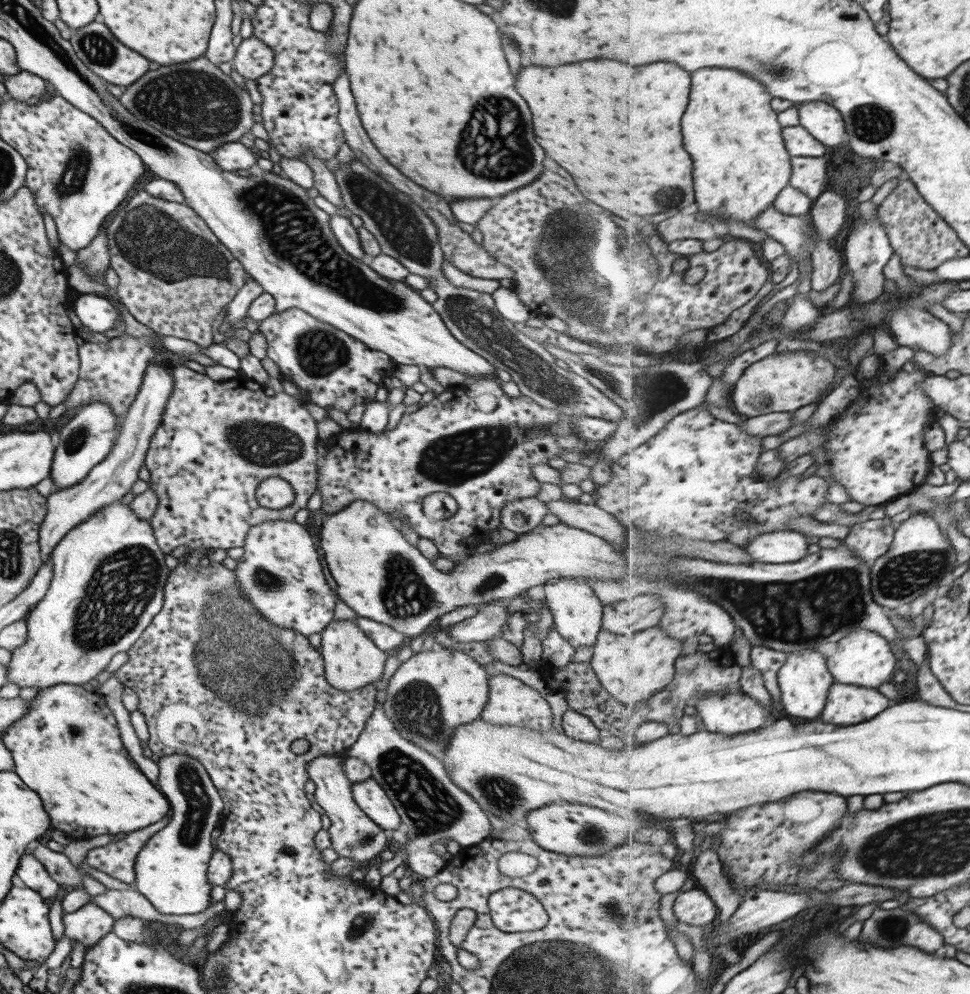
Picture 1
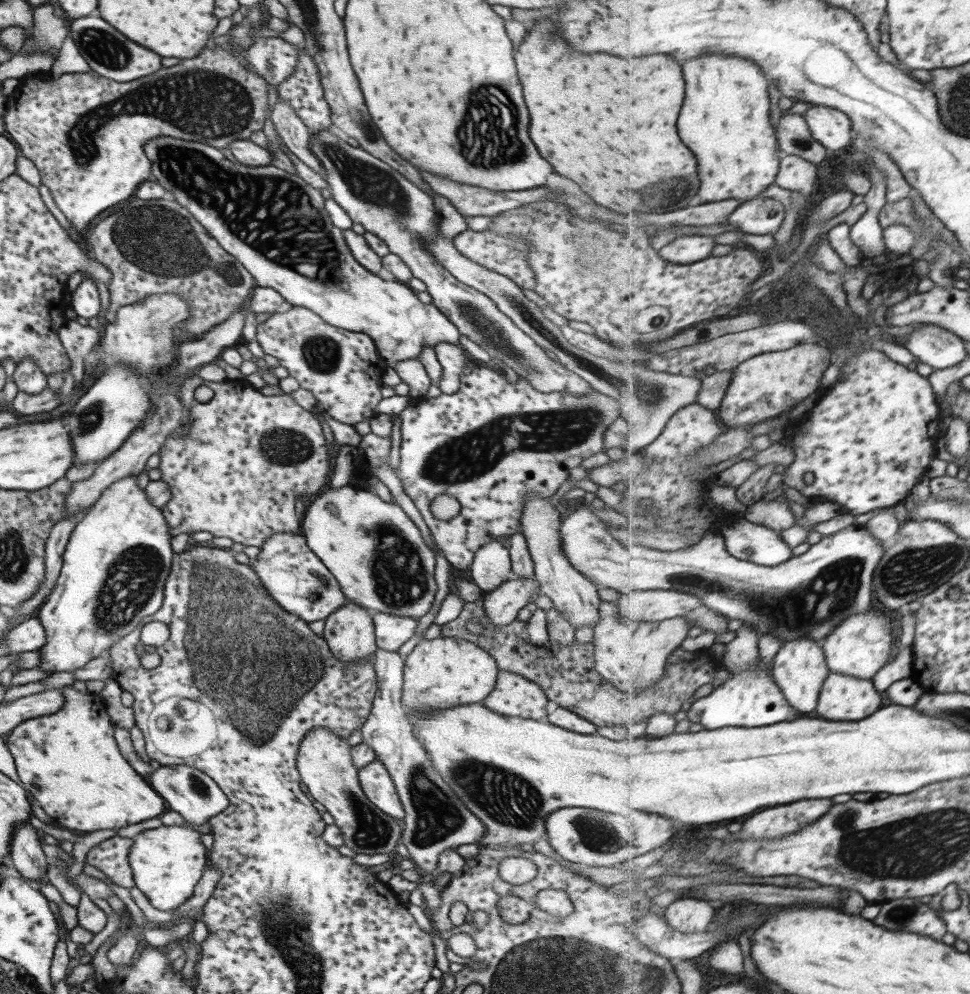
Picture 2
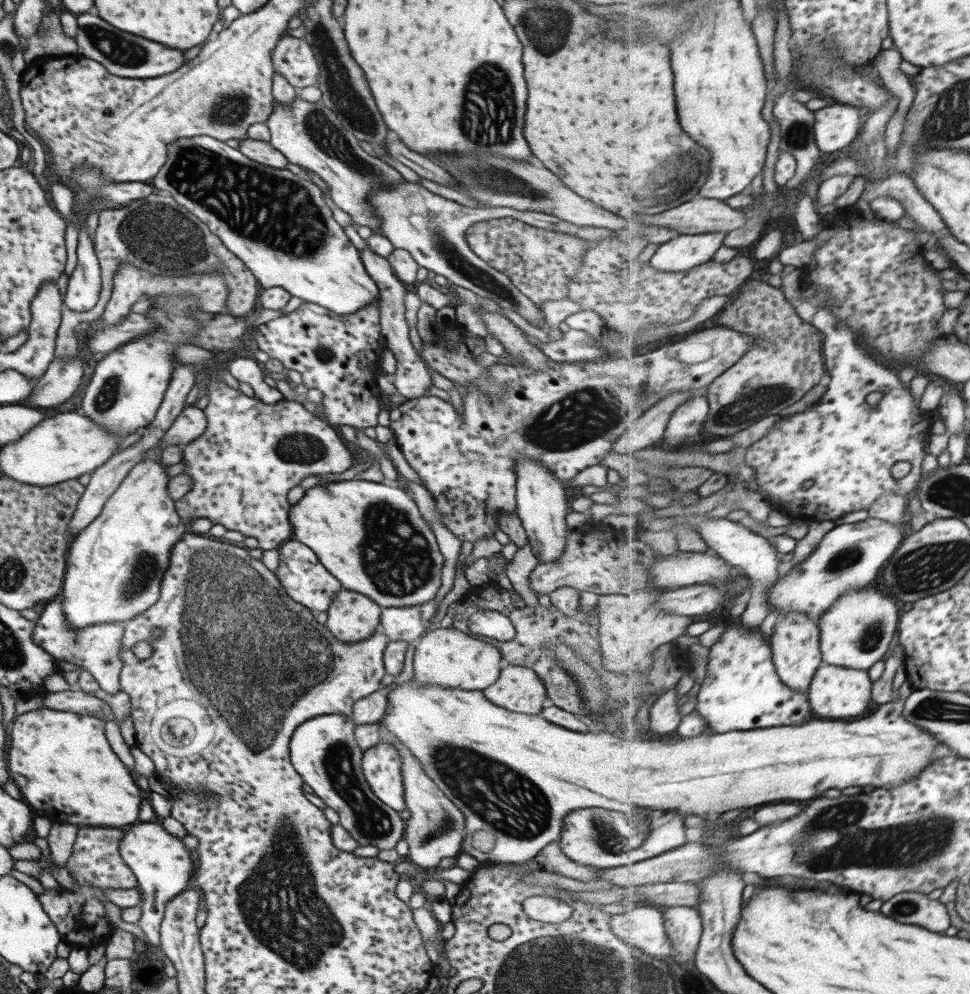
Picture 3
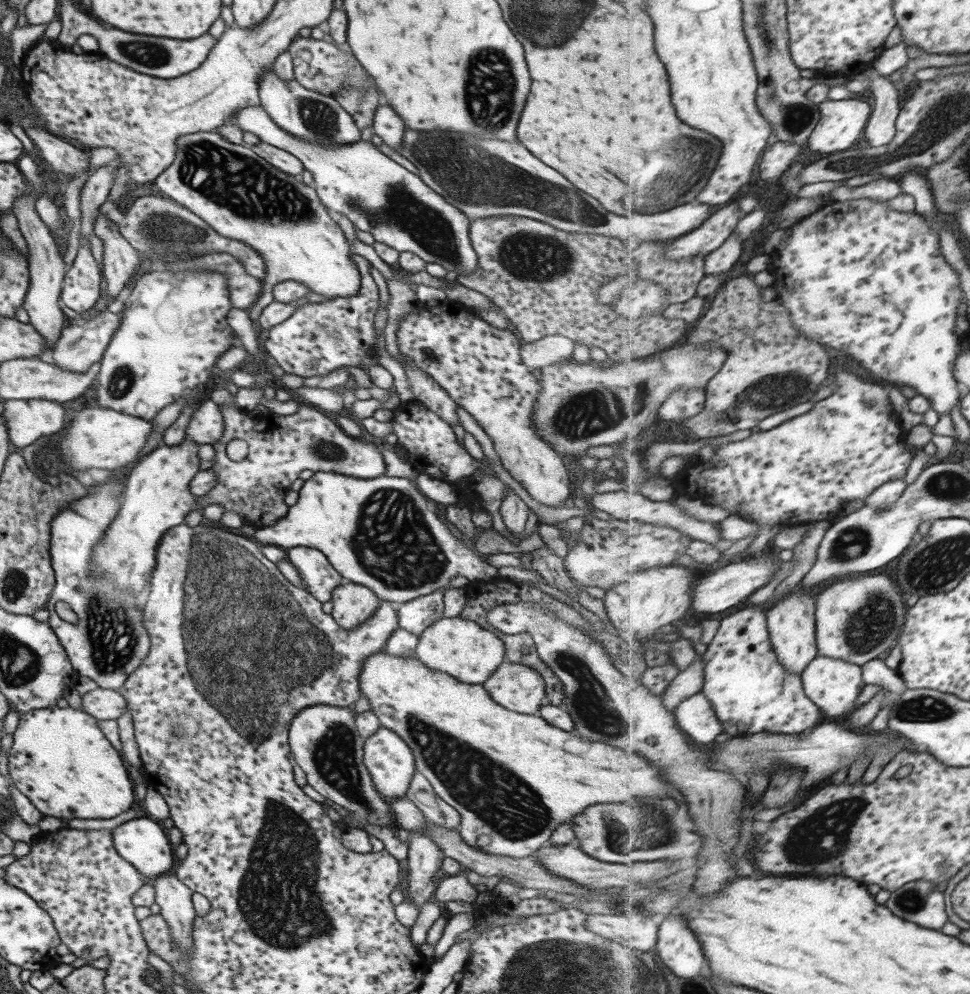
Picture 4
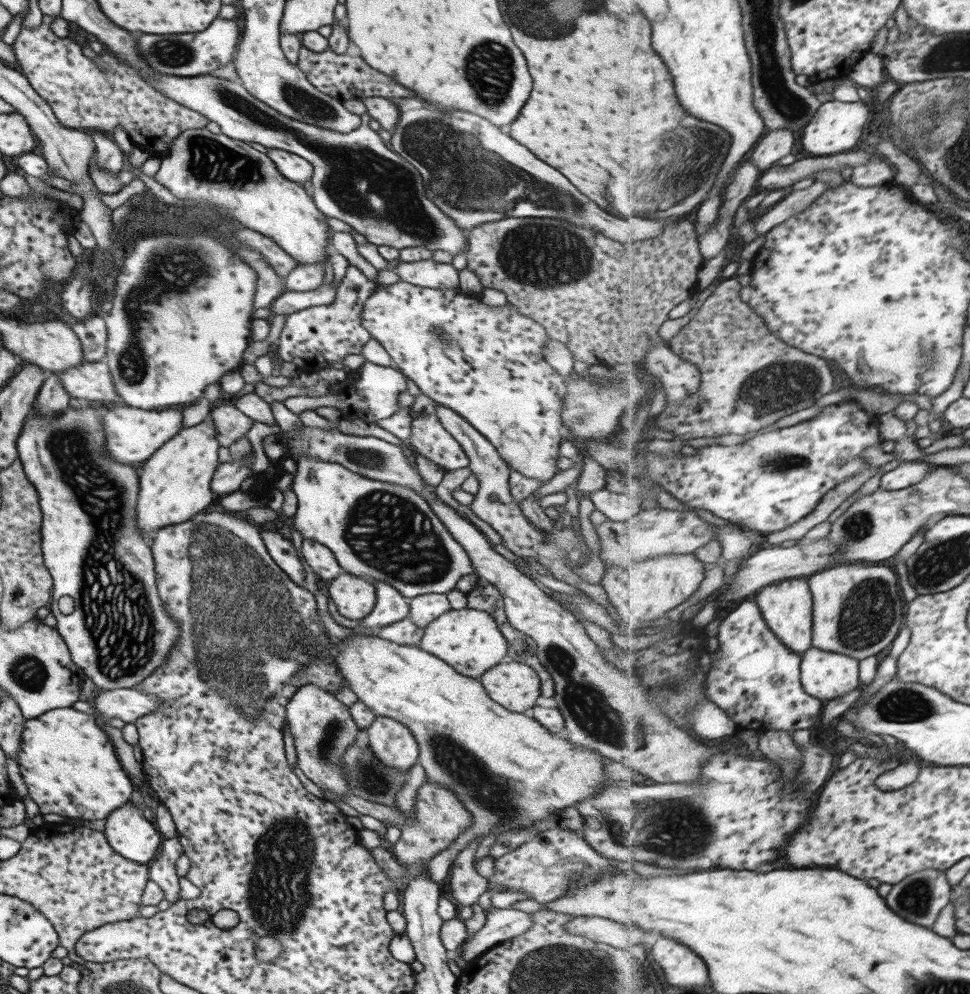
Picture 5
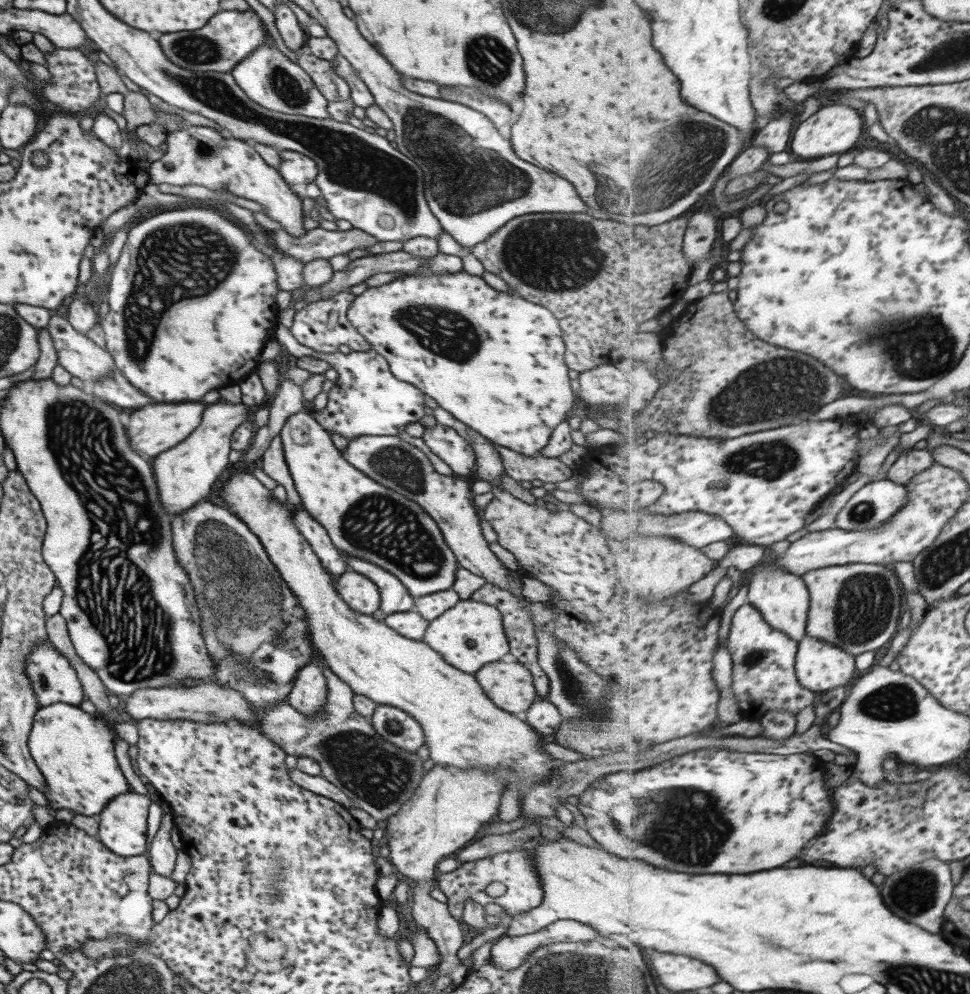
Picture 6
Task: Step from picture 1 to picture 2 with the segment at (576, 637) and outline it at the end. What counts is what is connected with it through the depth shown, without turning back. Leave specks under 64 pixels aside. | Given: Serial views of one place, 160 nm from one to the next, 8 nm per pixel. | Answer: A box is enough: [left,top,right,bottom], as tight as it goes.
[518,495,603,630]

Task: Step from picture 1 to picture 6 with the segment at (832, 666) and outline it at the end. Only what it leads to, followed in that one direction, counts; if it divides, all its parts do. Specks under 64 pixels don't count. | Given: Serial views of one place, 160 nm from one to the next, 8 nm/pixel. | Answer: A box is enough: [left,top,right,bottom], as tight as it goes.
[802,563,906,656]

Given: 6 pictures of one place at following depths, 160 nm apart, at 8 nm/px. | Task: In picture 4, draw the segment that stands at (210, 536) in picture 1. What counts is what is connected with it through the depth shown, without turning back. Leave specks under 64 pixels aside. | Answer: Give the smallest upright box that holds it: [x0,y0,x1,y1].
[196,401,385,529]

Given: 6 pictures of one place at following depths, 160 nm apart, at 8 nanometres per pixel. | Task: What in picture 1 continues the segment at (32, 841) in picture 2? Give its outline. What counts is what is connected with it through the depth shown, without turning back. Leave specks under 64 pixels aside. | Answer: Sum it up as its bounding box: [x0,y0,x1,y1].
[14,852,59,900]

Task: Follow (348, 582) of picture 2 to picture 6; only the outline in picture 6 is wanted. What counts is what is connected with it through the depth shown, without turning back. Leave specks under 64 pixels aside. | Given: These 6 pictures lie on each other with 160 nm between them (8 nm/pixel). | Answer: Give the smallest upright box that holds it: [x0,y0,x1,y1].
[277,410,458,597]

